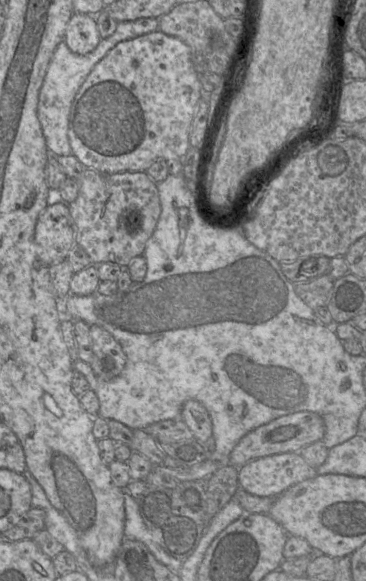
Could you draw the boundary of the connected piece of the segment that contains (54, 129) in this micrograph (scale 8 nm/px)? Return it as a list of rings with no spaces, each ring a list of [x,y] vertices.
[[[140,18],[135,21],[119,22],[115,32],[101,39],[98,46],[86,55],[77,55],[70,51],[64,40],[57,46],[44,77],[37,108],[42,133],[51,155],[68,156],[72,154],[69,141],[69,116],[72,102],[94,66],[118,43],[159,30],[159,19]]]

